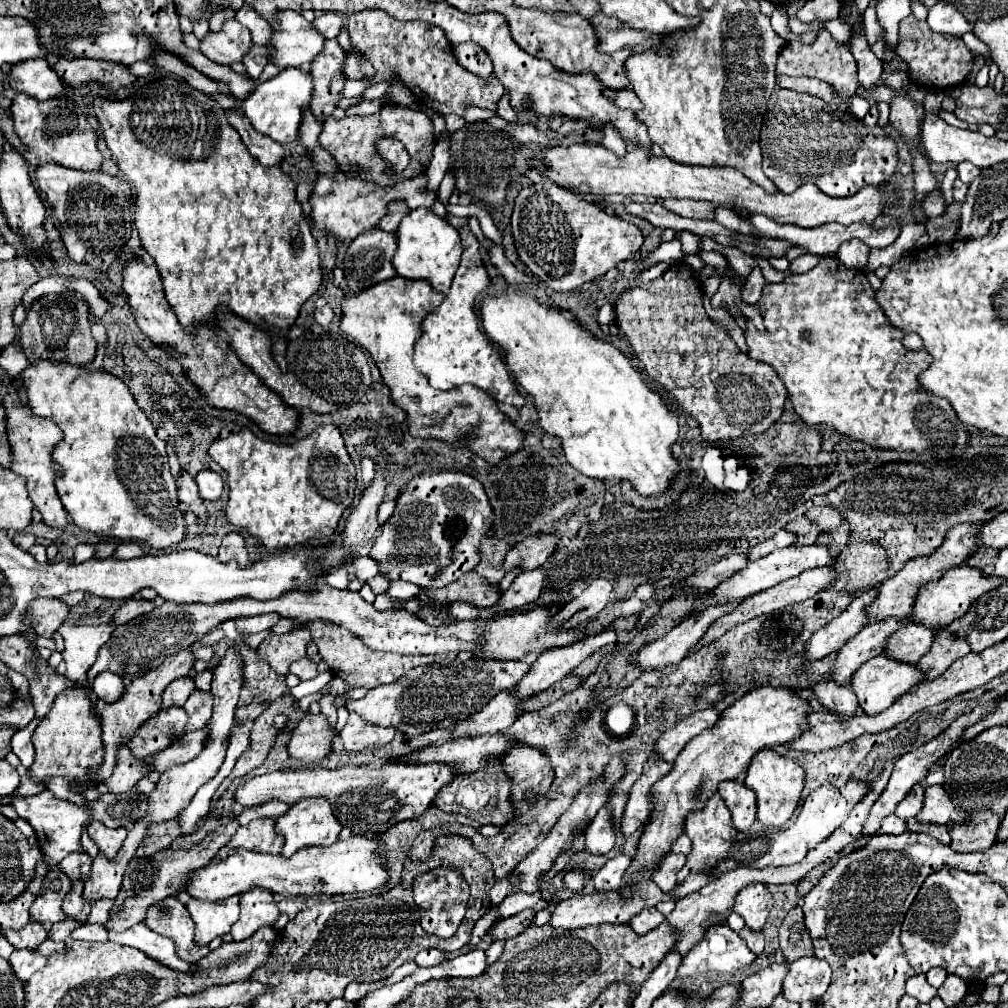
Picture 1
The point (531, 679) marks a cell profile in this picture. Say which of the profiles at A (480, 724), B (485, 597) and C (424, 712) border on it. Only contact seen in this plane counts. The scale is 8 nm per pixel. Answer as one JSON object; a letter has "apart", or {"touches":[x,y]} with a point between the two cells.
{"A":{"touches":[517,695]},"B":"apart","C":{"touches":[520,678]}}

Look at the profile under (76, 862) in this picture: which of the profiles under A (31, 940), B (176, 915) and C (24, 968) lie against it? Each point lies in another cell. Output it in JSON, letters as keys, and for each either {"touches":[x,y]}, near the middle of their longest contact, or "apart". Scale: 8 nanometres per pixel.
{"A":"apart","B":"apart","C":"apart"}

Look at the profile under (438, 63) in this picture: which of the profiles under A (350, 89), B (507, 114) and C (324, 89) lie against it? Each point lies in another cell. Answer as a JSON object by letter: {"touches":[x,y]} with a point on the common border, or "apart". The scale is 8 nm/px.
{"A":{"touches":[360,78]},"B":{"touches":[499,101]},"C":{"touches":[342,67]}}

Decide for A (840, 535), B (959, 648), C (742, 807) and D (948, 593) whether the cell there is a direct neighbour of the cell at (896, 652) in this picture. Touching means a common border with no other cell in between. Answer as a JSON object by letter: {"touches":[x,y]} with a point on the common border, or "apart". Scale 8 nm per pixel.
{"A":"apart","B":{"touches":[928,652]},"C":"apart","D":{"touches":[923,625]}}

